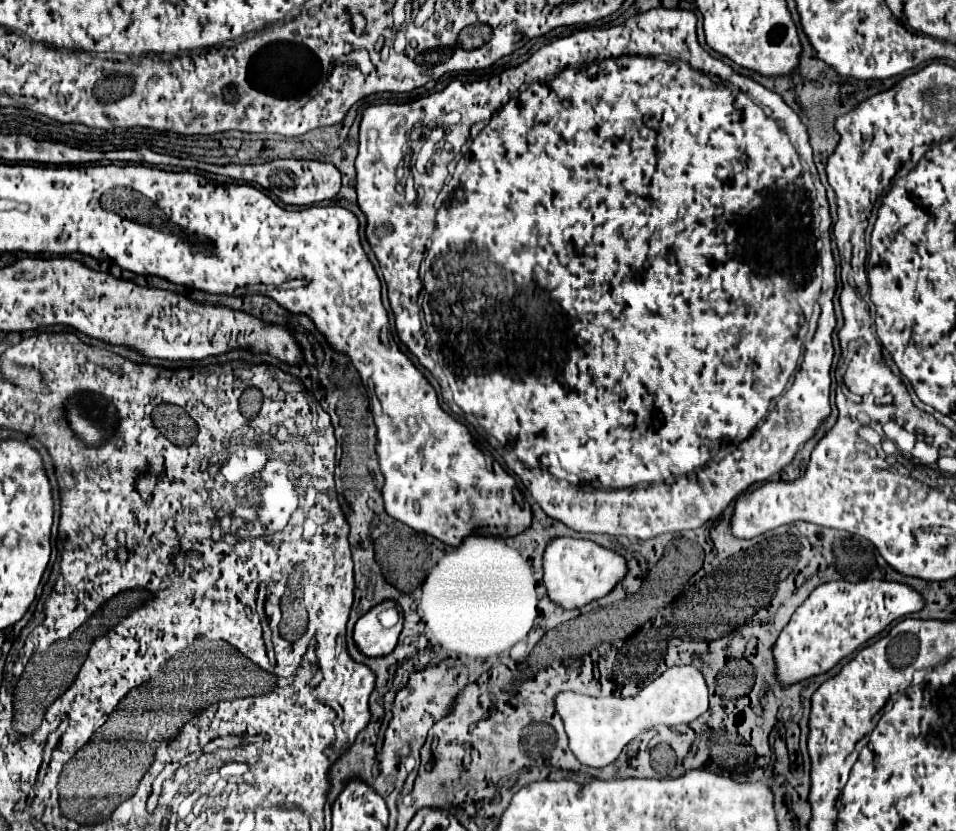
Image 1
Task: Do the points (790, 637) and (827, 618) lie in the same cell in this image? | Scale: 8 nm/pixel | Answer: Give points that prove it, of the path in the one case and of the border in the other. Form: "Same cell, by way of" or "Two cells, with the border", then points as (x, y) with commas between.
Same cell, by way of (794, 629)

